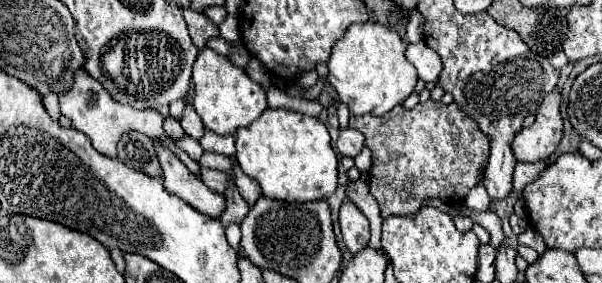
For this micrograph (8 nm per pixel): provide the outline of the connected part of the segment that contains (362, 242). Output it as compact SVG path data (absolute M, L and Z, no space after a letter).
M347 197L343 199L339 209L339 223L343 241L351 253L361 251L369 243L369 221Z

